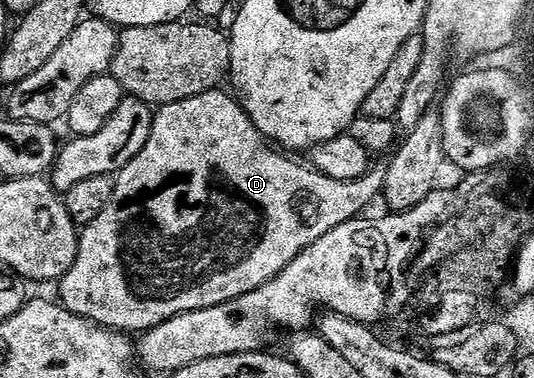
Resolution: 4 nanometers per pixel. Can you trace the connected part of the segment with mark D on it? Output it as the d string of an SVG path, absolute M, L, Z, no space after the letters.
M217 88L205 94L190 96L190 100L178 100L169 106L161 106L155 111L156 119L150 128L150 140L146 140L146 148L142 148L142 152L138 152L138 156L134 156L134 160L130 160L130 164L126 164L126 168L115 175L114 196L110 204L106 204L102 216L98 216L98 220L83 227L78 244L78 256L72 267L58 282L60 305L86 320L96 322L100 326L107 326L109 330L121 332L133 332L132 330L147 332L152 327L179 314L198 312L202 308L227 306L234 299L246 296L262 288L262 284L274 280L286 267L293 265L299 259L300 253L307 246L313 246L322 236L338 228L338 224L346 224L352 218L361 217L367 211L364 209L375 198L377 201L383 195L387 165L369 166L368 171L358 180L330 180L330 176L313 170L311 165L299 166L292 159L295 157L269 145L264 135L258 132L258 128L248 118L243 105L231 93L223 94L222 91L223 89Z

